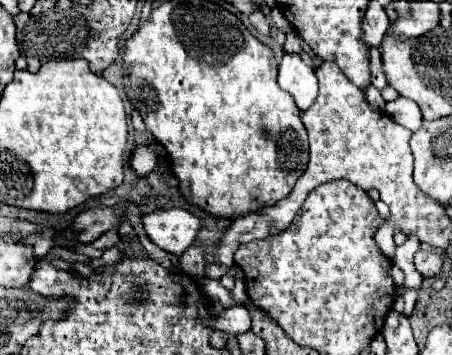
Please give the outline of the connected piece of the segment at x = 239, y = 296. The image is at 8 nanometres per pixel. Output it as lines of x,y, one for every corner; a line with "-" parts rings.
241,269
238,270
238,277
235,279
235,286
232,290
234,299
243,304
247,301
248,295
245,290
245,275

